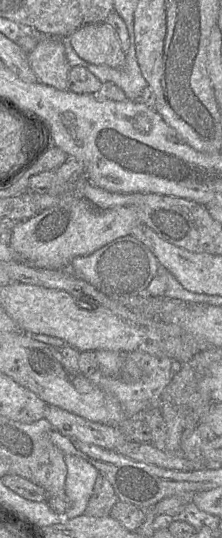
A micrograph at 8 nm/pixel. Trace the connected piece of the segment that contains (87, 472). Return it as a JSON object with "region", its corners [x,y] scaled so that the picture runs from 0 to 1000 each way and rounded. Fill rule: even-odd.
{"region":[[[297,844],[288,855],[302,864],[293,918],[311,933],[293,965],[324,967],[378,955],[441,887],[441,874],[342,846]]]}

